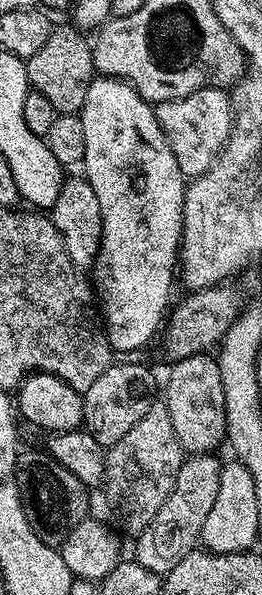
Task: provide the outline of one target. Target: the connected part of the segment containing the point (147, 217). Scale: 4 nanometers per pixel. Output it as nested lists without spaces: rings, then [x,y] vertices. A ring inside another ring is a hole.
[[[95,76],[94,81],[88,87],[88,95],[84,98],[84,107],[80,114],[84,123],[84,159],[81,168],[92,191],[96,191],[96,199],[100,199],[100,217],[102,219],[102,242],[98,248],[98,260],[92,266],[92,285],[96,290],[96,301],[100,306],[101,316],[104,318],[106,338],[111,350],[115,354],[134,355],[137,349],[142,349],[150,340],[159,336],[164,325],[164,318],[168,313],[170,301],[170,288],[176,285],[176,266],[180,261],[180,246],[182,244],[182,208],[186,198],[187,182],[184,180],[176,155],[172,151],[169,141],[166,140],[166,133],[160,127],[158,114],[155,106],[145,101],[132,86],[126,81],[120,81],[117,77]]]

